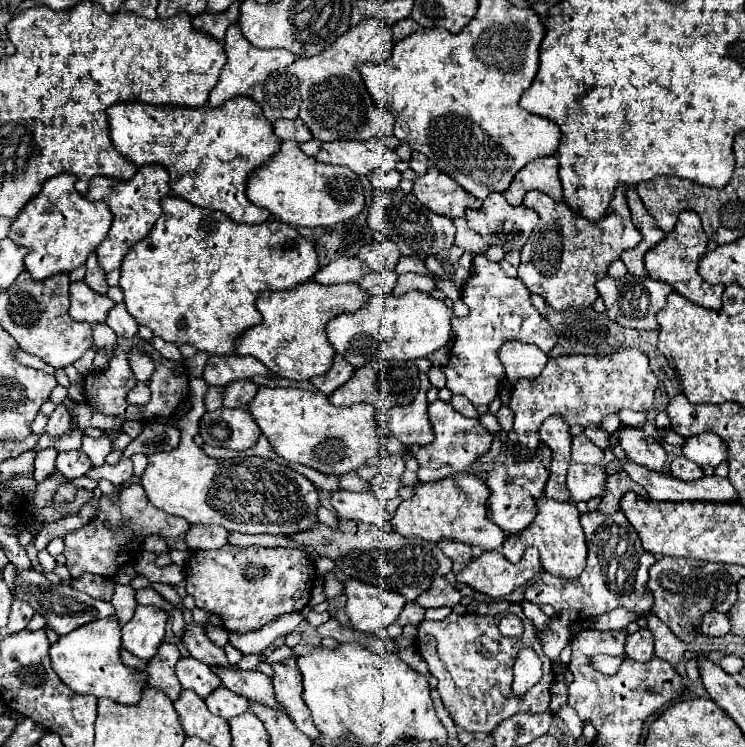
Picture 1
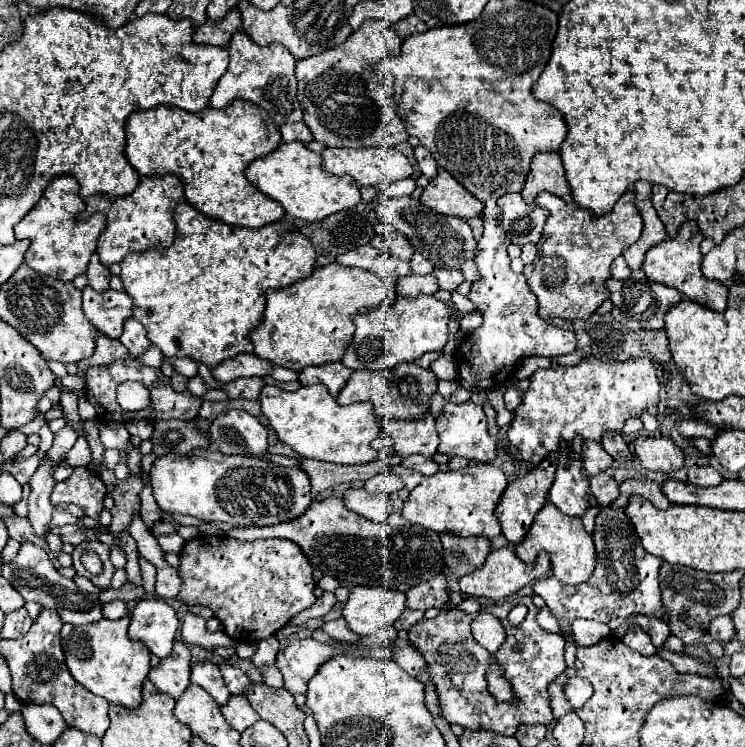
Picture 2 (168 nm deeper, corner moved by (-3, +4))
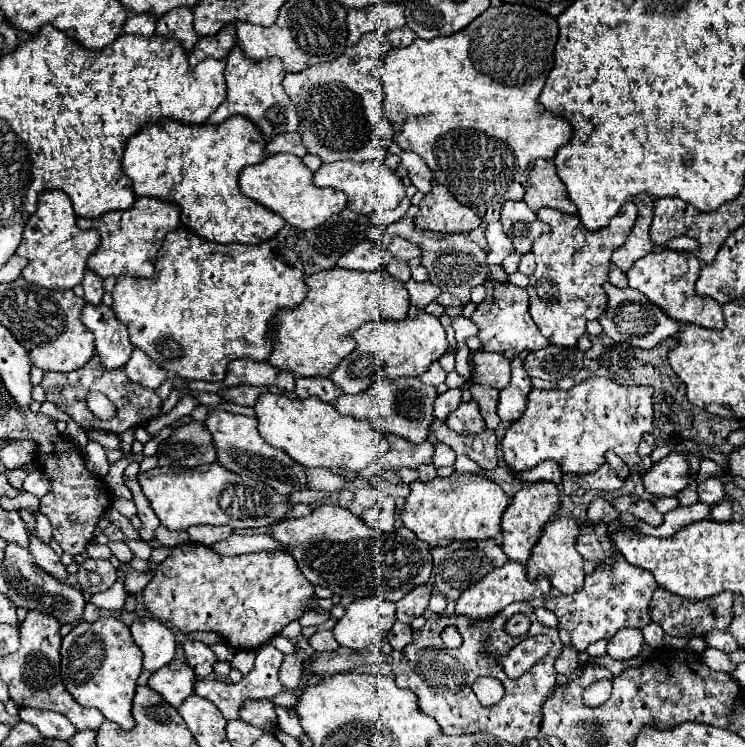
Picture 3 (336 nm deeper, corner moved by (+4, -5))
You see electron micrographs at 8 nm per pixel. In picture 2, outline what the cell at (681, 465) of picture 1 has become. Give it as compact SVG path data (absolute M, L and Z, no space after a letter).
M693 465L689 469L687 477L689 477L689 483L697 485L697 487L711 487L711 485L719 485L721 481L725 481L723 475L717 469L713 469L713 467L697 467L697 465Z

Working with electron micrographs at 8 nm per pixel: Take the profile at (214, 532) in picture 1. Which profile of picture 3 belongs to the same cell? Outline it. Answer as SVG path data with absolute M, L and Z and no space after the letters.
M322 504L316 506L308 516L288 518L284 522L278 522L270 528L270 536L276 542L280 542L282 548L286 548L286 552L292 554L292 558L298 562L298 568L308 582L316 586L326 586L332 592L352 600L378 596L390 602L398 602L416 586L428 584L428 578L432 574L432 554L430 554L430 546L424 540L418 538L406 540L396 532L374 530L366 526L358 516L348 512L346 508L340 508L338 504Z

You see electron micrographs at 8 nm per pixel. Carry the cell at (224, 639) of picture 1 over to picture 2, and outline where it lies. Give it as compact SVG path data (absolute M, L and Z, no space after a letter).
M139 557L139 565L141 565L143 587L149 595L153 595L155 593L155 565L151 561L147 561L145 557Z

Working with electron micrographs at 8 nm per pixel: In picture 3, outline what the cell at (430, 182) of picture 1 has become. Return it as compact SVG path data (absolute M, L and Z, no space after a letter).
M432 182L432 192L426 194L420 202L420 214L416 216L416 226L434 232L470 232L482 222L480 216L462 206L446 186Z

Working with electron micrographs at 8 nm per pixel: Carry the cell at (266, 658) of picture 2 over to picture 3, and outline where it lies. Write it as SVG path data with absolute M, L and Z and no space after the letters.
M276 635L269 641L273 641L272 644L274 645L274 647L282 651L284 655L289 655L294 653L295 646L291 643L289 639L286 639L281 635Z

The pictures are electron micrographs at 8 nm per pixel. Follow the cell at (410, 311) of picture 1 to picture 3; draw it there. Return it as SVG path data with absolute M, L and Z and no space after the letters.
M418 312L416 318L404 320L384 320L384 322L366 322L354 332L356 348L338 364L338 368L330 374L336 386L340 386L346 394L360 394L372 382L384 378L400 378L400 376L418 376L422 374L434 360L438 360L446 352L446 330L440 320L428 312Z

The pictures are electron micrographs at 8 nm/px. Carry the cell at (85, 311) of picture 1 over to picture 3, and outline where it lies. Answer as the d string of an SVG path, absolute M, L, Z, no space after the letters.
M86 304L82 308L82 324L96 338L96 352L108 368L120 368L132 354L132 344L126 326L116 318L114 310L106 304Z

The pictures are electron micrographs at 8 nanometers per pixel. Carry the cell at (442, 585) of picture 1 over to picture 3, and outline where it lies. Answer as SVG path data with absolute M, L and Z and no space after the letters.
M420 586L420 588L408 592L400 602L396 602L398 622L410 624L414 618L422 616L428 608L428 600L430 600L430 588L428 586Z

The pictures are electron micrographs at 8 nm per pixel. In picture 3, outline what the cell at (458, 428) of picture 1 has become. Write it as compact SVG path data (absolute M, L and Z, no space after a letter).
M474 400L470 402L462 402L446 420L446 426L458 434L478 434L478 432L484 432L486 424L484 424L484 418L480 416L480 410L478 410L478 404Z

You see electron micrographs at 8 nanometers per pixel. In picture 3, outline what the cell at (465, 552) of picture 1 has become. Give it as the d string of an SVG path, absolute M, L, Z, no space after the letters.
M470 540L470 542L450 542L448 546L436 546L432 548L432 558L434 558L434 582L436 588L448 598L456 600L462 590L484 578L488 570L502 566L508 562L506 554L498 546L496 540Z

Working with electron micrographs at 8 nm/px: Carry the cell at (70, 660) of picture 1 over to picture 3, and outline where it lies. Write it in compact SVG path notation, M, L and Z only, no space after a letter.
M100 618L94 624L82 622L62 640L62 682L66 690L84 708L98 708L106 720L132 730L132 698L136 678L142 672L142 654L130 636L130 630L118 618Z

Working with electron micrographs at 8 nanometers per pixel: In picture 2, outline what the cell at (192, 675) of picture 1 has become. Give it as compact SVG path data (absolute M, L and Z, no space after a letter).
M201 661L201 663L195 663L191 667L191 683L203 687L209 695L215 697L215 701L219 705L225 705L229 701L229 697L231 697L229 689L223 683L219 667L215 663L211 663L211 661Z

